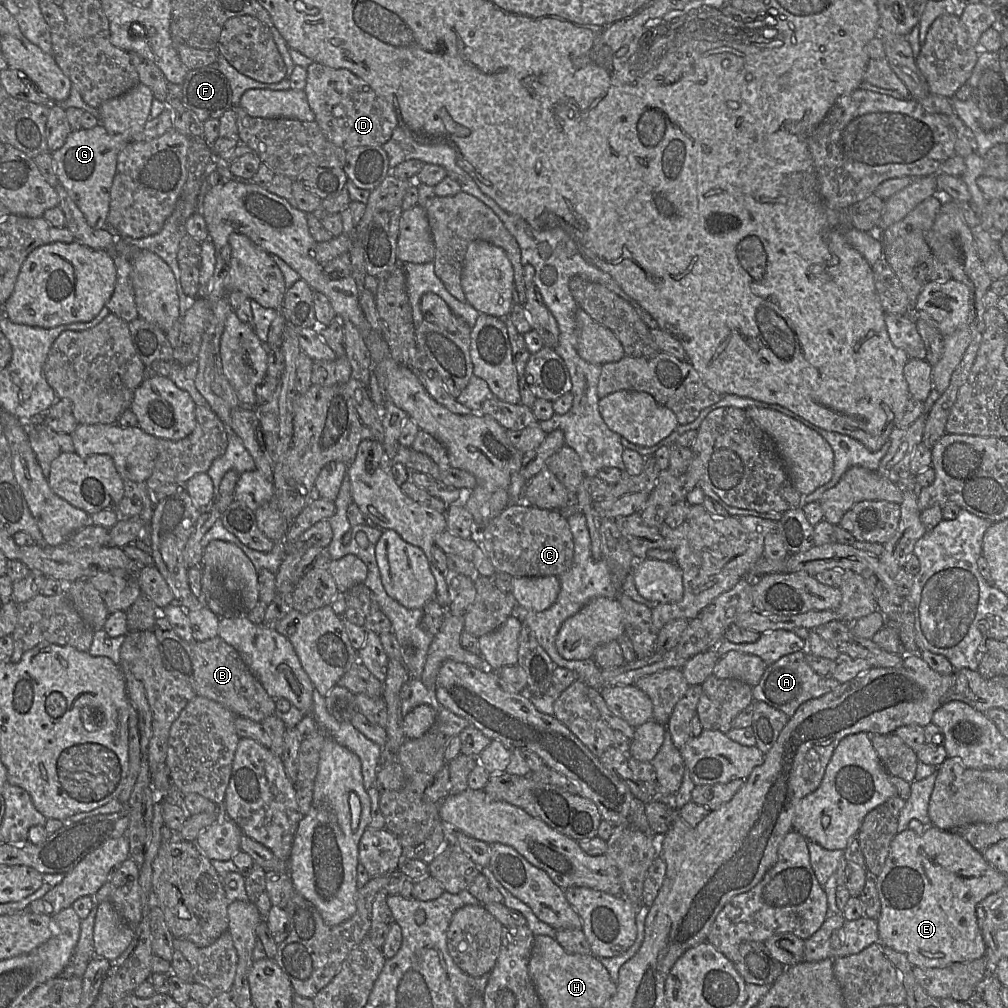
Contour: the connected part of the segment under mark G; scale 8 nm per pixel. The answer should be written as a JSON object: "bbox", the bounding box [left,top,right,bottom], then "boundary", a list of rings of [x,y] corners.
{"bbox":[51,110,174,229],"boundary":[[[165,110],[158,117],[149,118],[142,128],[131,128],[119,134],[109,133],[102,124],[90,129],[73,130],[65,144],[51,152],[60,184],[83,213],[90,227],[104,229],[107,223],[110,192],[120,151],[129,143],[157,138],[172,128],[174,127],[170,111]]]}

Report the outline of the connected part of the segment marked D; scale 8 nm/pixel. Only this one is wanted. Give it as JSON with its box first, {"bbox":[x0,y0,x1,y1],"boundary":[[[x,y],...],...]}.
{"bbox":[304,62,398,150],"boundary":[[[318,62],[307,67],[307,79],[304,92],[310,108],[315,114],[315,122],[328,141],[345,150],[360,146],[382,146],[392,136],[398,126],[396,113],[392,106],[378,96],[362,79],[347,69],[333,69]]]}

